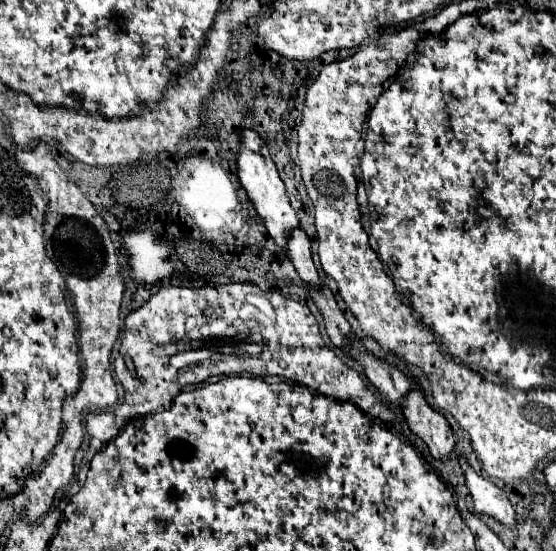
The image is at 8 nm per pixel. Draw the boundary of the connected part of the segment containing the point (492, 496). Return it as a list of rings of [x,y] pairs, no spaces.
[[[463,456],[459,458],[459,464],[463,468],[463,474],[465,474],[465,480],[467,480],[467,488],[469,488],[471,496],[473,496],[477,512],[489,514],[495,520],[499,520],[501,524],[513,526],[515,524],[515,510],[513,510],[511,502],[507,500],[507,494],[497,484],[493,484],[491,480],[481,478],[469,466],[469,462]]]

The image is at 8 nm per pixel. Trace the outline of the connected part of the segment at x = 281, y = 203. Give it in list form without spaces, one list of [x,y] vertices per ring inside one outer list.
[[[243,130],[241,134],[241,148],[237,152],[237,176],[241,186],[247,190],[253,206],[257,208],[257,214],[263,218],[269,236],[281,246],[287,246],[287,238],[289,232],[299,226],[299,220],[295,216],[295,210],[289,204],[289,198],[285,194],[285,184],[277,174],[275,162],[269,156],[269,148],[267,144],[259,138],[259,134],[255,130]]]

